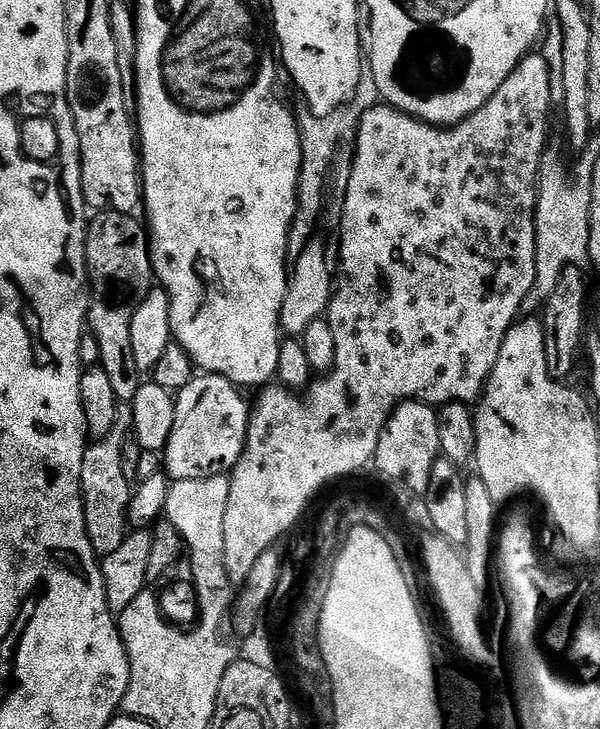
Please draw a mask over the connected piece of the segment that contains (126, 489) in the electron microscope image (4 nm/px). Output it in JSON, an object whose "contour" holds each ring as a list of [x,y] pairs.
{"contour":[[[120,410],[116,414],[116,427],[110,434],[99,437],[84,449],[82,458],[82,478],[80,493],[84,499],[84,517],[86,518],[86,534],[90,538],[90,546],[94,546],[97,557],[103,558],[114,554],[118,546],[128,537],[128,507],[130,506],[133,485],[121,469],[122,444],[126,432],[132,422],[131,411]]]}

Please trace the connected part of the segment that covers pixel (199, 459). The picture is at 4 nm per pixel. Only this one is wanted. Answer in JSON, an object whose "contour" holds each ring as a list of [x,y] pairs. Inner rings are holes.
{"contour":[[[203,373],[195,375],[180,392],[175,393],[174,424],[162,451],[162,466],[171,481],[192,481],[225,475],[237,464],[244,452],[250,415],[249,403],[245,402],[240,392],[241,389],[226,377]]]}

